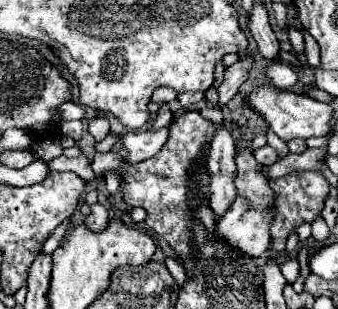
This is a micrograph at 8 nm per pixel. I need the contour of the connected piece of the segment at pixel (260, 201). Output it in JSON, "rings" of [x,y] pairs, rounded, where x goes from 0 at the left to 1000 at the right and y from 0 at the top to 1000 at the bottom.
{"rings":[[[716,482],[698,508],[704,573],[692,579],[698,644],[686,650],[669,696],[645,715],[645,767],[657,767],[680,799],[710,806],[740,832],[769,832],[799,806],[799,715],[811,709],[811,618],[799,579],[769,560],[769,534],[734,482]]]}

